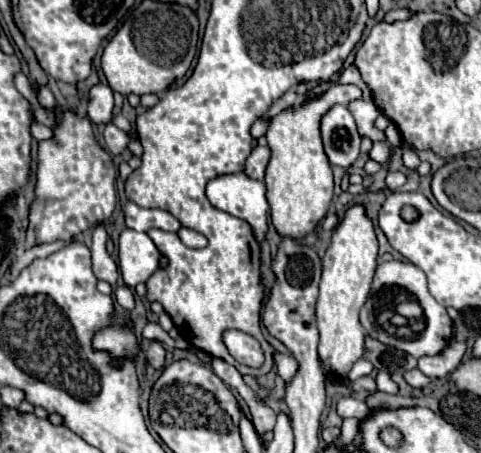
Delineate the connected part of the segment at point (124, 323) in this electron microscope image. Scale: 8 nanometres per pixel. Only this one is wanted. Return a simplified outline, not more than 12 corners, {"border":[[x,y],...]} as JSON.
{"border":[[116,310],[94,332],[92,348],[120,368],[138,362],[142,346],[134,322]]}

